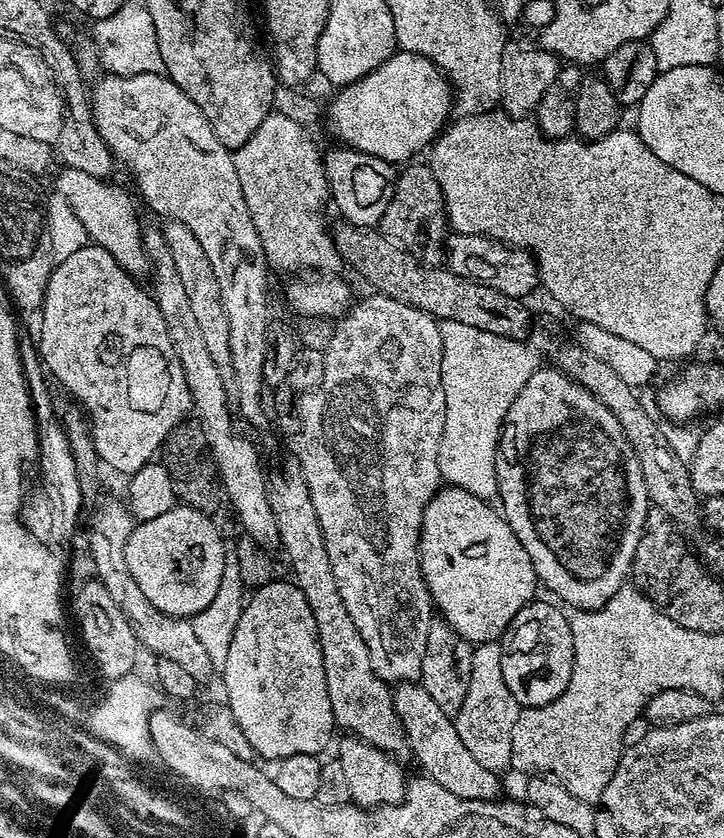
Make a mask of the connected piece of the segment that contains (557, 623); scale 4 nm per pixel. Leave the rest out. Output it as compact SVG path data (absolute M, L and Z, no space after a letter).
M540 603L530 604L515 625L511 633L512 653L509 656L507 653L504 667L504 680L509 690L528 708L542 708L563 696L576 673L576 635L572 633L569 613L564 613L565 609L555 603Z

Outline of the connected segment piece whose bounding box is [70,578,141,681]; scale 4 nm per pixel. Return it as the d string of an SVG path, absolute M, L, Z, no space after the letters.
M95 578L89 580L70 604L79 639L91 661L100 660L98 668L104 668L112 680L125 679L133 673L141 651L140 640L121 608L112 603L105 584Z

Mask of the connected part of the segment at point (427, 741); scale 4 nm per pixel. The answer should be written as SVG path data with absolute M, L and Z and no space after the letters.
M400 682L395 685L394 699L400 720L404 723L404 731L411 747L416 747L416 758L420 762L423 773L438 782L452 794L467 800L495 800L501 795L500 780L497 773L491 772L466 746L458 724L448 717L449 709L437 700L423 683Z

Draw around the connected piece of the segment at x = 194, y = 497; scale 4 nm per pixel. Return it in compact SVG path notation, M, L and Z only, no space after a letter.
M185 422L168 435L168 441L162 449L162 462L170 470L172 481L176 483L177 497L187 507L205 512L215 517L216 512L226 508L224 483L220 480L220 471L216 465L216 456L208 441L208 430L199 422Z

